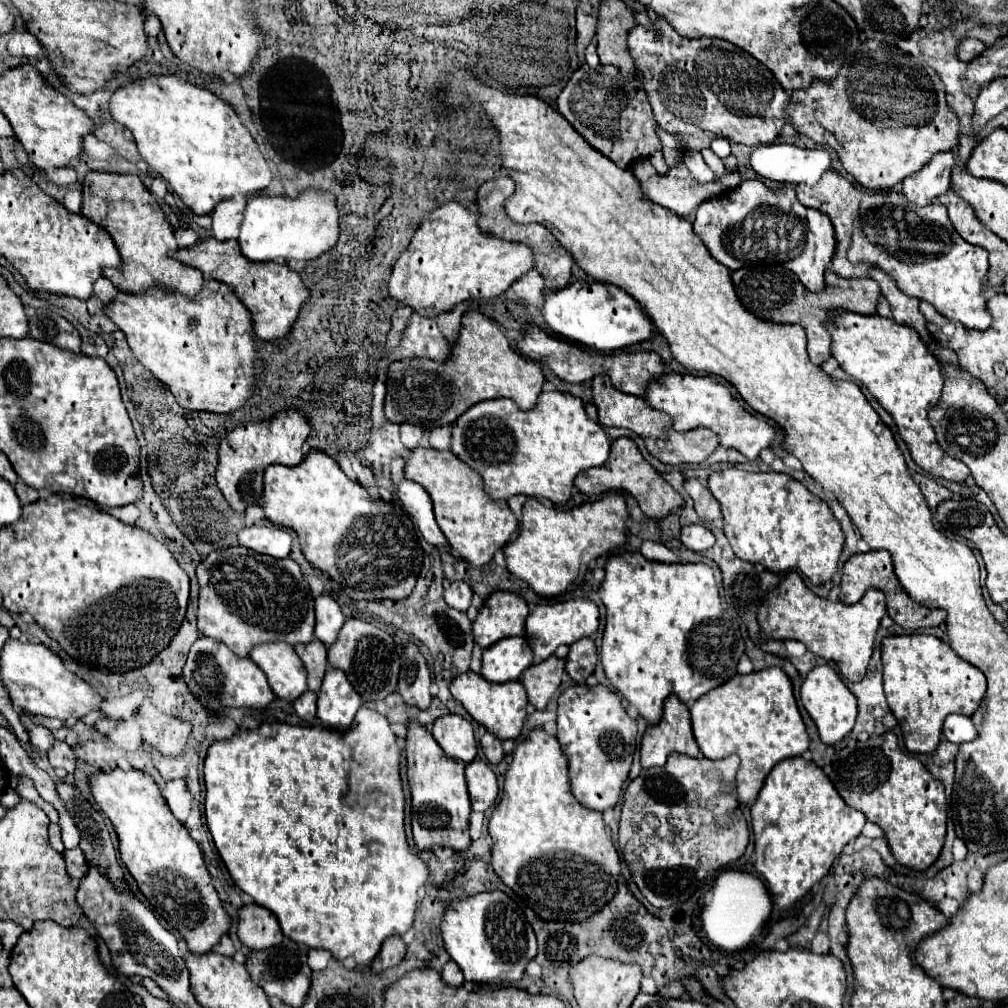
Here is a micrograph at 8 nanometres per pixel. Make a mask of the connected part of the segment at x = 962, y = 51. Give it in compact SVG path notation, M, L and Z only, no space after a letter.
M964 38L964 40L960 42L958 50L956 50L956 56L958 56L960 60L964 60L964 62L970 62L970 60L976 58L978 54L982 54L984 48L986 48L984 42L980 42L980 40L976 40L976 38Z

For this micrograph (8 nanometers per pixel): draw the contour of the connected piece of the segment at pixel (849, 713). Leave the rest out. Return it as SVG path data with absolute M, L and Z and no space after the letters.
M816 666L804 680L800 698L808 714L818 726L820 738L824 744L836 744L840 742L850 730L854 728L856 720L856 696L846 688L846 684L840 680L840 676L830 666Z

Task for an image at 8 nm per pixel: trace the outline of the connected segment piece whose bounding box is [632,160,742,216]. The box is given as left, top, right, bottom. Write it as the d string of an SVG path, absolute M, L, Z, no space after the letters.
M648 160L636 162L636 164L632 166L632 172L634 172L634 176L640 180L644 192L646 192L656 204L660 204L660 206L664 206L664 208L668 208L668 210L672 210L672 212L676 212L676 214L680 214L680 216L686 216L690 210L694 210L696 206L700 206L704 200L708 200L708 198L712 198L712 196L716 196L716 194L720 194L720 192L724 192L724 190L736 188L736 186L740 186L740 182L742 182L740 172L734 172L734 174L726 172L720 182L706 182L706 184L702 184L702 182L698 182L698 180L694 180L694 178L690 176L690 172L688 172L688 168L686 168L684 164L678 164L678 166L670 168L670 174L666 174L666 176L658 176L656 170L654 170L654 166L652 166Z

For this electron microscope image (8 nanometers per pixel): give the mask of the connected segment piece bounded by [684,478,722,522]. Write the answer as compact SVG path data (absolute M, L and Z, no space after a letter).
M688 478L684 482L684 490L690 494L690 498L694 500L694 510L696 514L706 520L706 522L712 522L712 520L718 520L722 518L722 512L720 512L720 504L718 500L710 494L708 488L704 488L696 478Z

